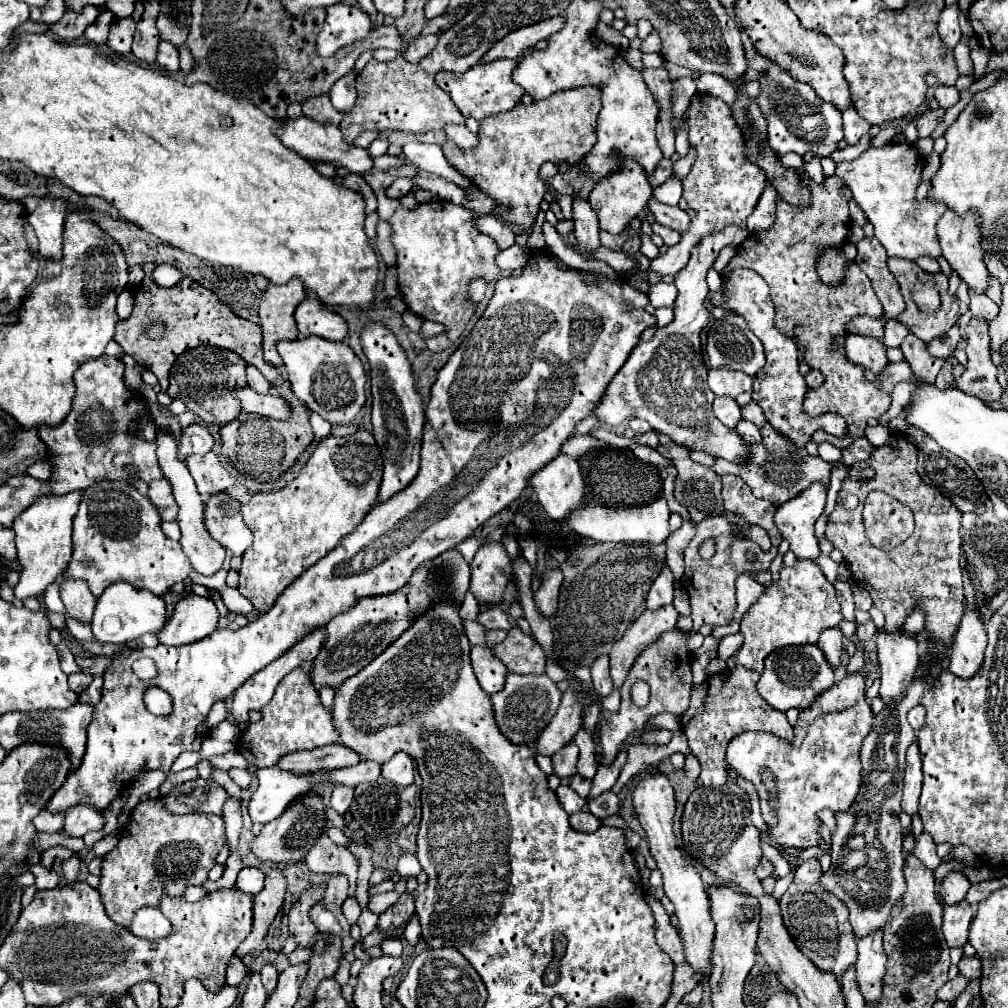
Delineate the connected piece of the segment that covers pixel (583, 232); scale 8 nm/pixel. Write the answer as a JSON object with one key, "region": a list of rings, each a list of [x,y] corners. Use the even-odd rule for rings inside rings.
{"region":[[[573,197],[573,223],[581,251],[593,251],[601,245],[597,215],[593,213],[591,205],[581,197]]]}

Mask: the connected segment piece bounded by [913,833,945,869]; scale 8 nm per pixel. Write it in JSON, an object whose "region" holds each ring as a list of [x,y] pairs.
{"region":[[[921,833],[921,835],[915,839],[915,851],[913,851],[913,855],[919,857],[925,867],[937,869],[945,859],[941,859],[935,849],[937,849],[935,841],[933,841],[927,833]]]}

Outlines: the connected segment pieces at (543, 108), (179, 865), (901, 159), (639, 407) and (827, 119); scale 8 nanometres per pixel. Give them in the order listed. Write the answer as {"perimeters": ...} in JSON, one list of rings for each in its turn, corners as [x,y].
{"perimeters":[[[[579,87],[579,89],[569,89],[569,91],[557,91],[549,99],[535,101],[531,105],[519,103],[515,109],[481,119],[479,121],[479,145],[463,151],[459,149],[451,139],[447,139],[441,147],[445,157],[453,167],[457,167],[473,185],[477,185],[481,191],[489,193],[495,201],[501,201],[503,205],[509,205],[509,211],[503,213],[503,217],[511,223],[517,223],[521,227],[531,227],[535,221],[535,215],[541,209],[543,201],[543,183],[539,179],[539,169],[545,161],[551,163],[561,163],[565,161],[569,167],[577,165],[597,143],[595,127],[597,127],[597,115],[601,111],[601,89],[597,87]]],[[[161,801],[139,803],[133,809],[133,821],[121,829],[119,845],[103,857],[101,883],[97,887],[107,915],[129,927],[131,917],[141,907],[159,907],[163,893],[179,897],[187,885],[201,885],[215,865],[219,849],[225,845],[225,823],[219,815],[193,813],[173,815]]],[[[887,143],[885,147],[865,151],[859,159],[837,163],[835,175],[841,177],[851,189],[853,199],[873,223],[875,237],[881,241],[889,257],[903,257],[915,261],[921,255],[941,255],[935,225],[947,207],[933,201],[915,203],[923,167],[923,155],[909,143]]],[[[729,225],[729,229],[721,229],[721,233],[709,233],[703,237],[693,249],[691,259],[685,269],[675,275],[677,285],[677,301],[675,301],[675,319],[667,327],[659,327],[649,341],[641,341],[625,365],[619,369],[615,379],[607,385],[607,393],[603,393],[593,415],[607,423],[619,425],[633,417],[645,419],[655,431],[667,433],[677,445],[683,445],[691,451],[703,451],[713,457],[723,457],[727,461],[737,461],[747,457],[749,445],[735,433],[713,417],[711,403],[713,391],[709,389],[705,377],[707,367],[701,351],[701,331],[709,323],[709,309],[705,305],[705,295],[709,287],[705,283],[707,271],[713,267],[719,251],[729,245],[741,245],[749,237],[747,229],[737,229],[737,225]]],[[[771,63],[771,69],[761,79],[761,87],[763,87],[763,91],[757,97],[757,101],[759,101],[759,107],[769,121],[769,145],[775,153],[783,155],[783,153],[793,151],[797,155],[805,155],[805,145],[811,145],[807,151],[811,151],[815,157],[827,157],[829,153],[837,151],[837,143],[843,139],[843,121],[841,121],[841,111],[835,105],[821,101],[809,85],[793,81],[793,77],[789,77],[789,73],[781,71],[773,63]]]]}

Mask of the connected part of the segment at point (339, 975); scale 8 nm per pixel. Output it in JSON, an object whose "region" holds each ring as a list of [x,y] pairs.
{"region":[[[343,956],[343,959],[341,959],[340,961],[339,969],[337,970],[337,973],[334,975],[334,979],[341,986],[346,985],[350,979],[349,971],[350,971],[350,963]]]}

